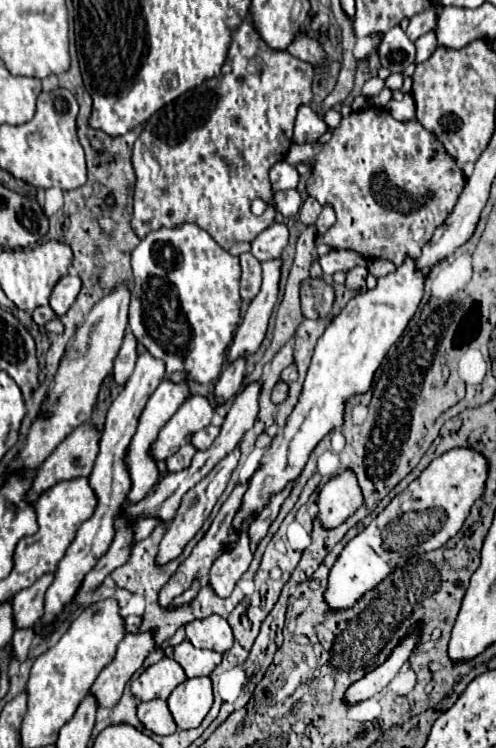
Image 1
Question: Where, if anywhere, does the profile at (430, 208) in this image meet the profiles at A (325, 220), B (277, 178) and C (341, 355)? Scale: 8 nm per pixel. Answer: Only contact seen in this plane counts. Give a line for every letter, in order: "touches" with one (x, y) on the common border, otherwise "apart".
A: touches (335, 218)
B: touches (289, 163)
C: touches (407, 259)

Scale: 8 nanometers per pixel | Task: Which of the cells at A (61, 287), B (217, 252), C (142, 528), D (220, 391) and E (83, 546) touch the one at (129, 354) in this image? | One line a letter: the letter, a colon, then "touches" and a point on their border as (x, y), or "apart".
A: apart
B: touches (133, 336)
C: apart
D: apart
E: touches (133, 370)

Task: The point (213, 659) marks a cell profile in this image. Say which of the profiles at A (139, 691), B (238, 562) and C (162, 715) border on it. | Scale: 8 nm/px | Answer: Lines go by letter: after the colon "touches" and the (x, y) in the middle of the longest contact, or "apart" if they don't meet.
A: touches (181, 666)
B: apart
C: apart

